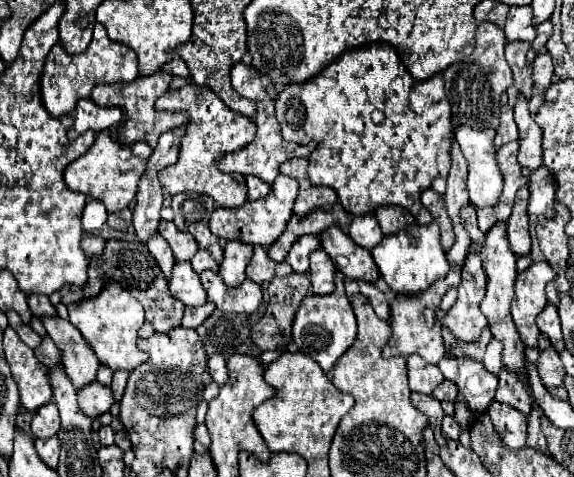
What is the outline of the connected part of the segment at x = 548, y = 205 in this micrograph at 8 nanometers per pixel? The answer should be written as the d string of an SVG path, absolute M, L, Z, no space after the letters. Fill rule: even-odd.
M538 167L534 171L524 173L530 183L530 201L528 215L544 215L546 219L554 217L554 177L550 169Z

